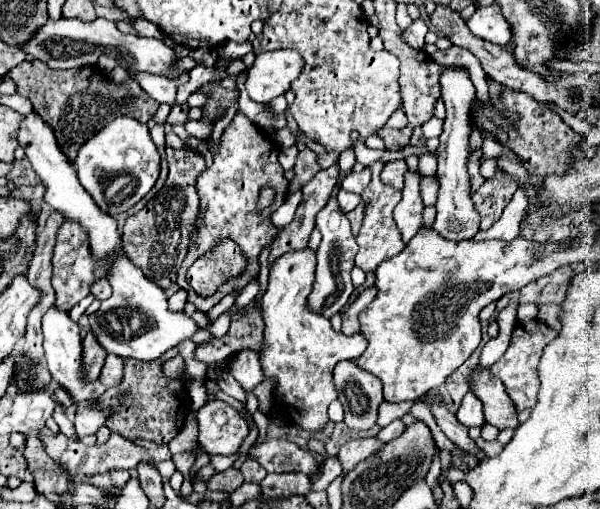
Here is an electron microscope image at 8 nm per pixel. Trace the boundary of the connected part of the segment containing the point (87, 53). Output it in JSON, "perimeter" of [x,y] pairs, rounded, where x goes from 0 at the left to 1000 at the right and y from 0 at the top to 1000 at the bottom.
{"perimeter":[[[100,35],[93,43],[80,39],[50,83],[37,90],[37,98],[70,122],[77,122],[83,134],[137,134],[147,126],[160,126],[167,106],[180,106],[183,114],[200,110],[200,134],[207,134],[213,145],[257,145],[257,149],[277,149],[283,153],[283,134],[293,126],[293,106],[283,90],[277,90],[263,75],[237,75],[223,67],[203,67],[190,43],[177,35],[160,35],[157,43],[137,43],[137,39],[113,39]]]}

